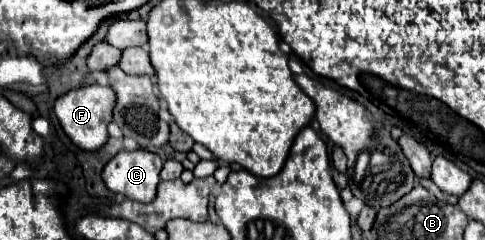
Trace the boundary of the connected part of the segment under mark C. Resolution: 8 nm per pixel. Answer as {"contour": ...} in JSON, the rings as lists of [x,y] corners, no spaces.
{"contour":[[[120,150],[102,170],[106,186],[128,200],[148,204],[156,198],[162,160],[148,150]]]}

